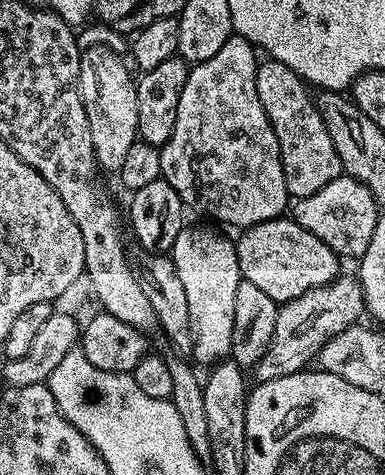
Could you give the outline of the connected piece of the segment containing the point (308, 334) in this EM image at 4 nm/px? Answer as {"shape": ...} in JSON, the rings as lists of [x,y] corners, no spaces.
{"shape":[[[345,273],[338,274],[327,285],[303,293],[303,297],[280,304],[269,348],[251,367],[251,375],[253,373],[257,383],[266,383],[306,370],[307,365],[316,360],[323,345],[335,337],[335,333],[358,326],[362,322],[361,315],[365,314],[365,293],[361,289],[360,278],[353,276],[352,279]]]}

